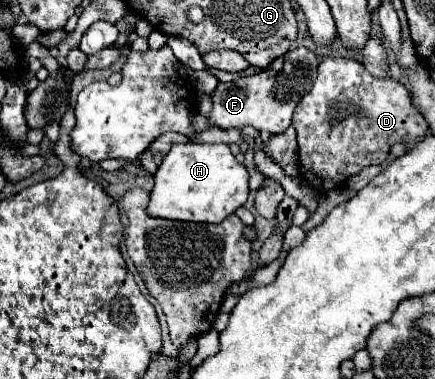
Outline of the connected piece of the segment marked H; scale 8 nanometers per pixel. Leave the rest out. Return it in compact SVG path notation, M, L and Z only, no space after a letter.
M227 143L173 145L155 171L155 185L147 213L161 219L219 223L235 213L249 197L249 169L237 163Z

